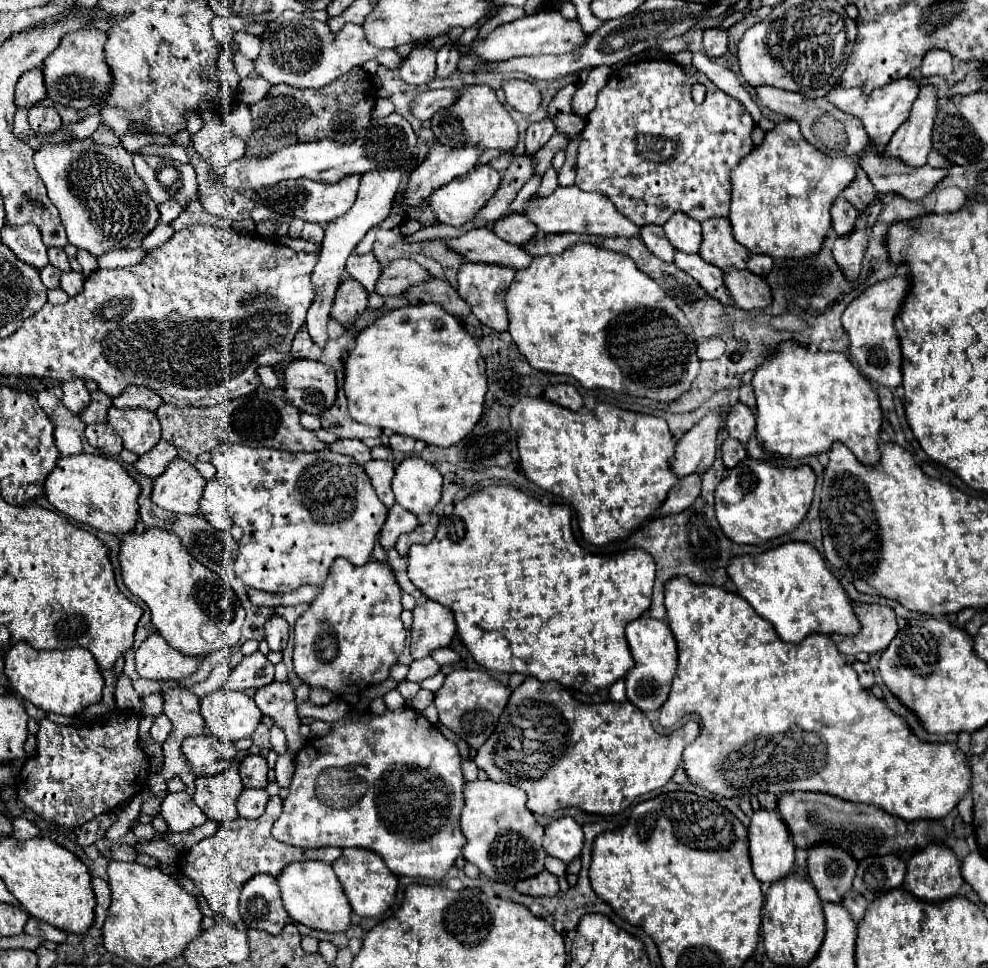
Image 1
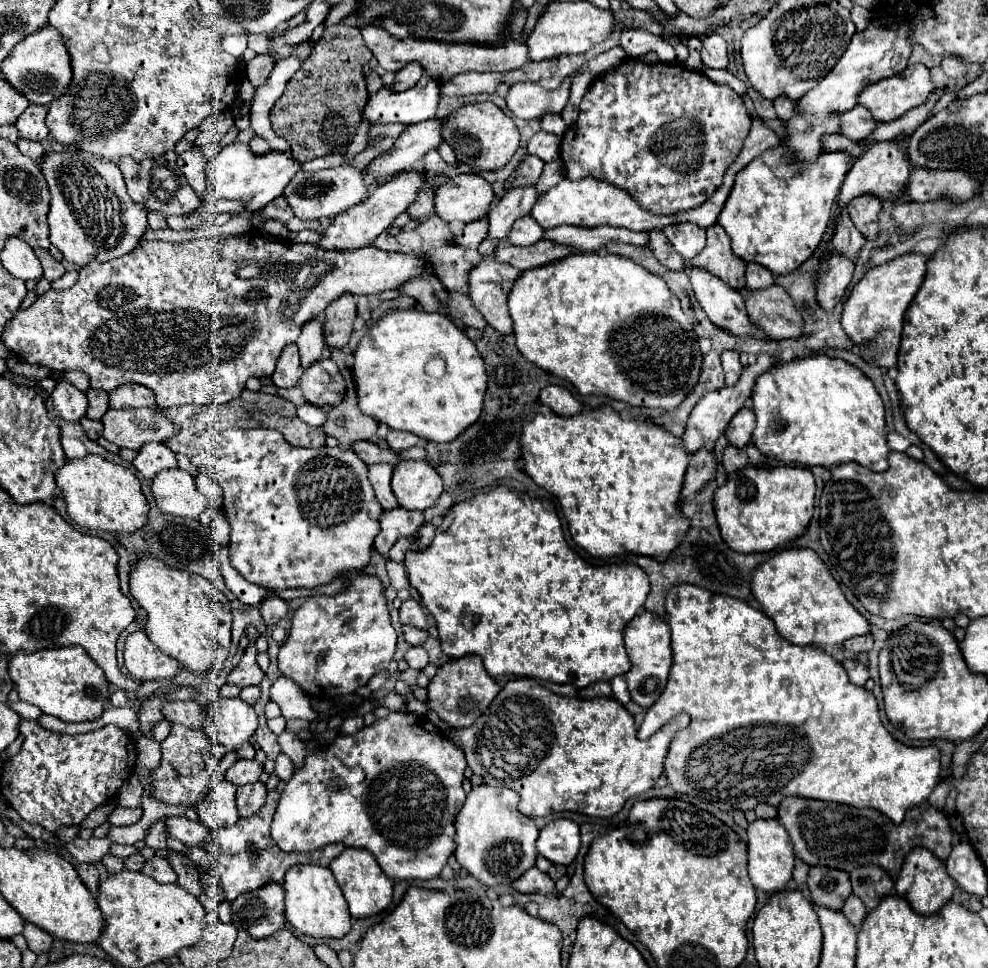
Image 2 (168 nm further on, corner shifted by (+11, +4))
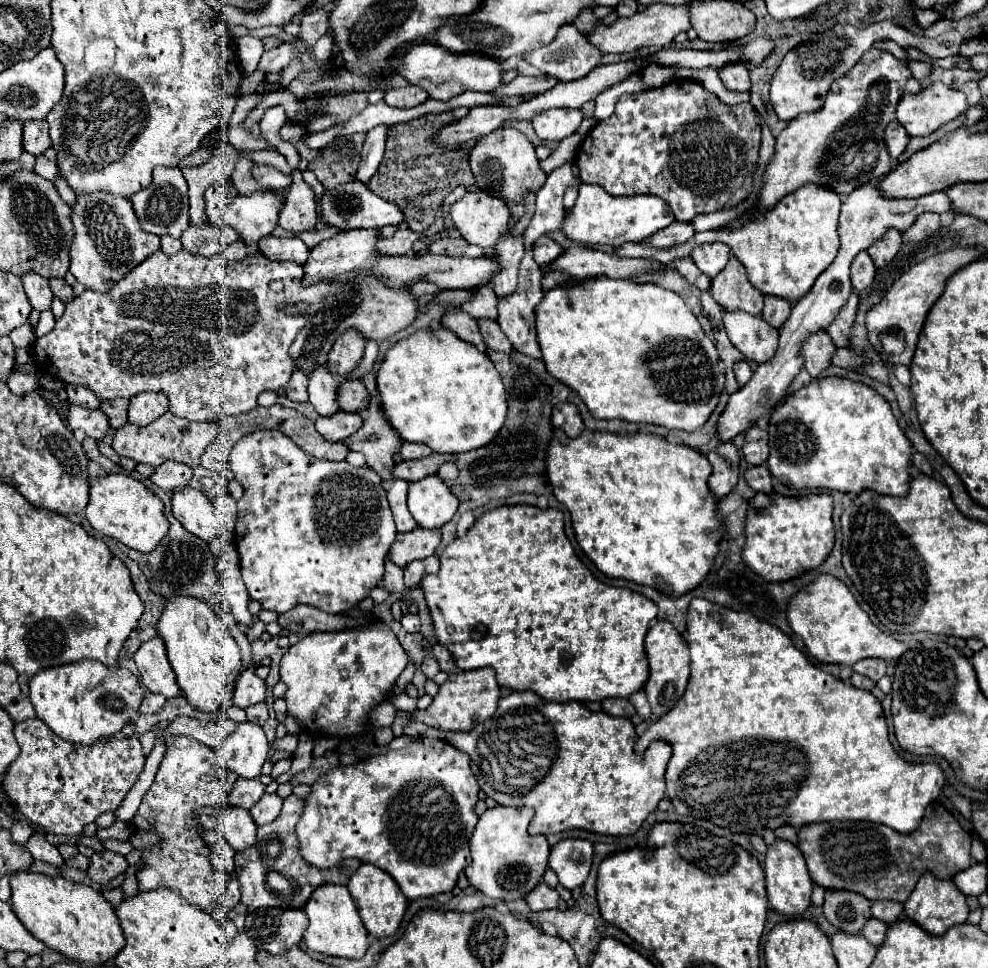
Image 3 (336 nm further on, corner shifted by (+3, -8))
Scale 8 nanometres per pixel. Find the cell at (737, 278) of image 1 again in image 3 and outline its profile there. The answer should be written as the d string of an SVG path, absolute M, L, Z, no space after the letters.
M817 332L811 338L805 340L803 344L803 358L805 358L805 368L813 378L819 378L821 372L831 366L831 358L835 354L835 344L827 336L827 332Z

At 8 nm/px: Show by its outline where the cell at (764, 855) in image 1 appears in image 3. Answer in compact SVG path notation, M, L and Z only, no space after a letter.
M775 840L767 854L765 854L765 882L767 882L767 896L773 910L785 916L801 916L811 906L811 890L813 880L807 872L807 864L803 860L803 854L799 848L785 840Z

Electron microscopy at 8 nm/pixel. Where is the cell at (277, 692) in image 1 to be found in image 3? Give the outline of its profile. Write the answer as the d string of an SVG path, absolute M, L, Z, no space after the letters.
M265 702L249 706L245 712L247 712L247 720L253 722L253 724L259 724L259 726L263 726L267 722L267 718L269 718L267 716L267 704Z

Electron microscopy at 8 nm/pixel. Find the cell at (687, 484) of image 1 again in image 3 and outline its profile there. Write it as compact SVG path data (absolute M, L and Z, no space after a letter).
M721 442L707 454L707 460L713 466L709 486L717 498L725 498L739 480L739 450L733 442Z

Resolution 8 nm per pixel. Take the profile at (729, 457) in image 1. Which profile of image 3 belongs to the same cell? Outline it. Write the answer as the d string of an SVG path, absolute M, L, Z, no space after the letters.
M753 466L745 472L745 480L747 484L755 490L755 492L763 492L763 494L773 494L773 478L767 466Z

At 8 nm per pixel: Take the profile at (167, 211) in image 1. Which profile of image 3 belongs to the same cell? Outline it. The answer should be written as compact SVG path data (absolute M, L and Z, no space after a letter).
M163 236L163 238L161 238L161 252L163 252L163 254L173 256L173 254L177 254L179 250L181 250L181 242L179 242L179 240L175 240L175 238L171 238L171 236Z

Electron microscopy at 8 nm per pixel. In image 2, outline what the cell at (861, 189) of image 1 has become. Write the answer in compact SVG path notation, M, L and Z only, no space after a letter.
M857 196L847 206L847 212L855 224L855 228L869 240L877 238L877 214L881 210L881 200L877 196Z

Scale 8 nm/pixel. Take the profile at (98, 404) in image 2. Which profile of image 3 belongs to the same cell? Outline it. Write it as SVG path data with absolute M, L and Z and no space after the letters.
M125 398L101 402L101 410L107 414L111 428L121 428L127 422L127 408L129 408L129 400Z

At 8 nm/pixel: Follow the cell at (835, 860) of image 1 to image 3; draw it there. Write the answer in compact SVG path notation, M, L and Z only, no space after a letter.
M827 890L823 914L841 932L861 934L863 924L871 918L871 902L855 892Z

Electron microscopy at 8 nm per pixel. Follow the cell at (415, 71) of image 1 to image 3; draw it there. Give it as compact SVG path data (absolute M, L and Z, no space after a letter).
M407 86L407 88L393 88L387 90L383 96L383 102L395 108L411 108L411 106L419 106L427 100L427 92L423 92L423 88L419 86Z

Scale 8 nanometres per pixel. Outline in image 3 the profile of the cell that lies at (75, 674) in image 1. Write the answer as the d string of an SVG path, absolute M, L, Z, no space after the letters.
M81 660L37 672L29 680L29 698L37 716L63 740L91 746L101 738L109 738L139 714L145 698L137 676L121 666L105 666L97 660Z

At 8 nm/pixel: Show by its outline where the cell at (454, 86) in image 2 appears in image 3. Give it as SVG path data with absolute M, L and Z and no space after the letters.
M517 76L511 84L501 84L493 90L497 96L527 96L551 90L559 80L555 76Z

